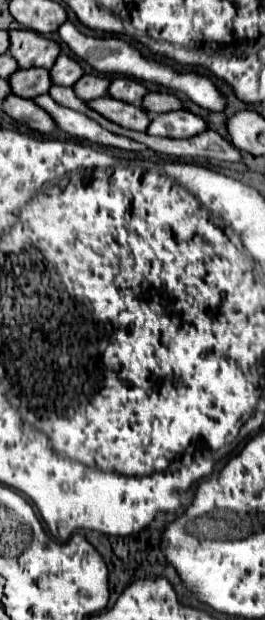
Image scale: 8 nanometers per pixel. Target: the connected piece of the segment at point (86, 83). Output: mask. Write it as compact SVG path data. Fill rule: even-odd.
M86 74L82 76L72 88L80 100L94 100L100 96L106 96L106 86L110 84L108 78L98 74Z

